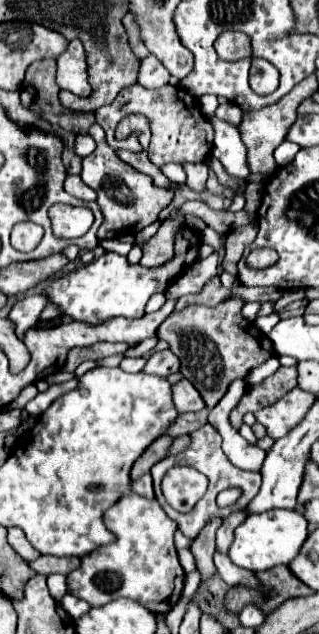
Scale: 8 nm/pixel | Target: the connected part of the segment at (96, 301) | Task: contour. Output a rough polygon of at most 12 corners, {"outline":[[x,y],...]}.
{"outline":[[176,230],[174,256],[144,268],[106,250],[50,282],[64,316],[140,318],[200,256],[200,232]]}

